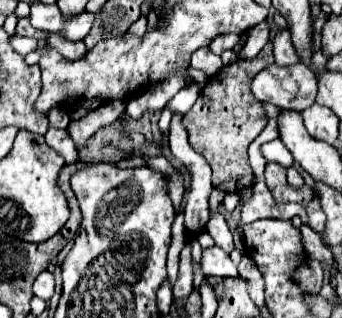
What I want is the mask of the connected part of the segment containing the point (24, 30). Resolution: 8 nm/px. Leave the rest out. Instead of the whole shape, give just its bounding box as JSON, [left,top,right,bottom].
[17,18,47,40]

